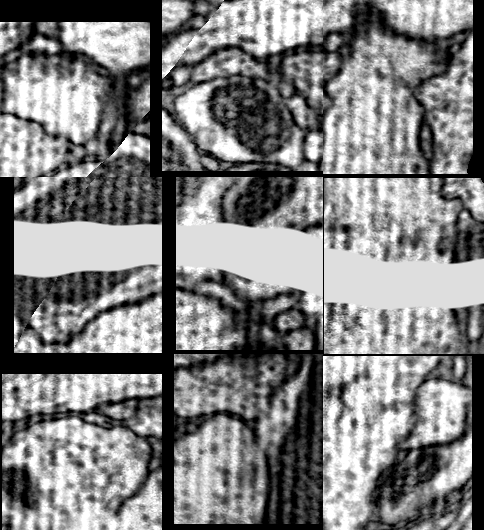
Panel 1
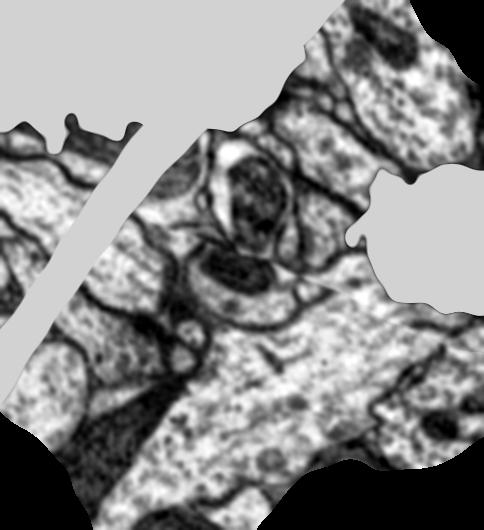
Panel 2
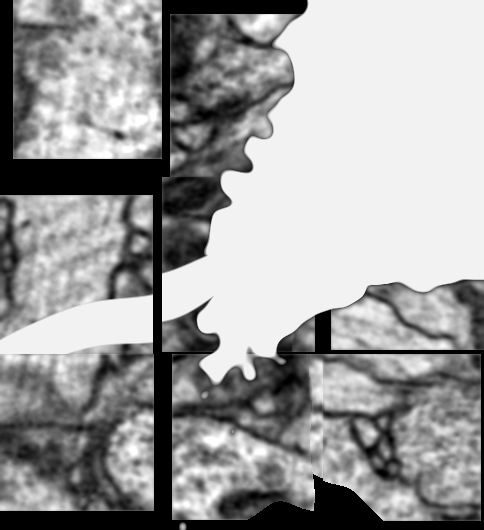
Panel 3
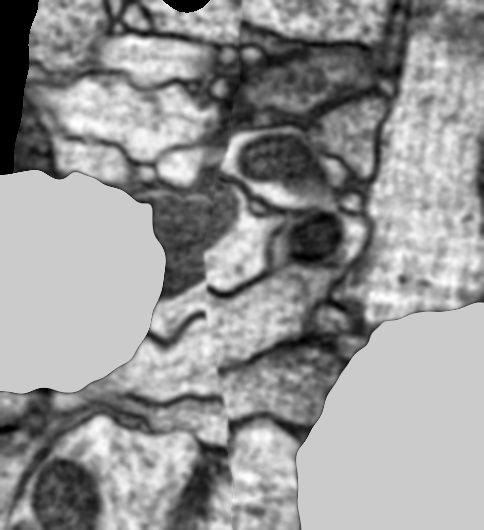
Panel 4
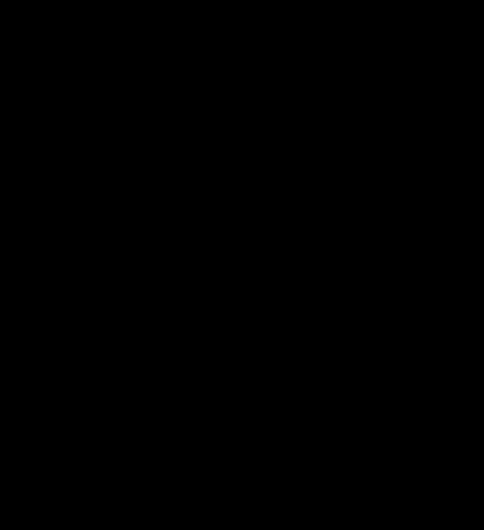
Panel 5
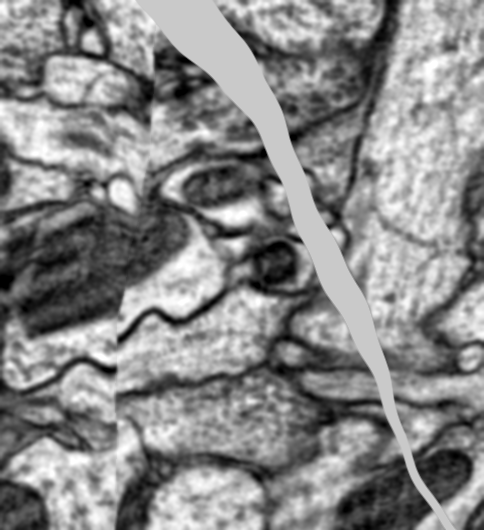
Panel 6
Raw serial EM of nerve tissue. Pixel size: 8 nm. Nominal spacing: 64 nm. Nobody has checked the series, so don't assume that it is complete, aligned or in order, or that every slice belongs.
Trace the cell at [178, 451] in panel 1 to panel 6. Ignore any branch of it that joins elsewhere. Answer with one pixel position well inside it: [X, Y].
[204, 527]

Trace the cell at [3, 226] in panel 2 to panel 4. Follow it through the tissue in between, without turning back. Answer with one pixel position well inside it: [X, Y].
[125, 405]

